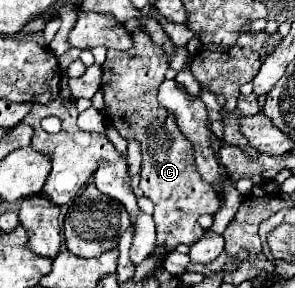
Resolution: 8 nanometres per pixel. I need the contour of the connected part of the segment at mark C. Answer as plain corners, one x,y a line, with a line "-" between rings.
137,29
131,31
133,37
133,47
127,51
121,51
119,55
107,55
105,63
101,65
103,69
103,77
101,77
101,89
105,95
105,119
107,125
113,127
121,137
125,139
135,139
141,145
141,155
143,155
143,163
141,163
141,191
145,197
149,197
155,203
155,227
157,227
157,245
165,247
167,251
153,251
153,255
165,255
169,251
173,251
179,243
185,245
193,245
205,231
197,225
197,217
203,213
215,213
219,209
219,197
217,193
205,185
201,181
201,175
195,171
193,165
193,149
189,145
189,141
183,137
183,133
179,131
175,119
171,113
167,113
159,103
157,103
157,87
159,83
165,81
165,71
169,69
167,63
167,55
163,53
161,47
157,47
151,37

